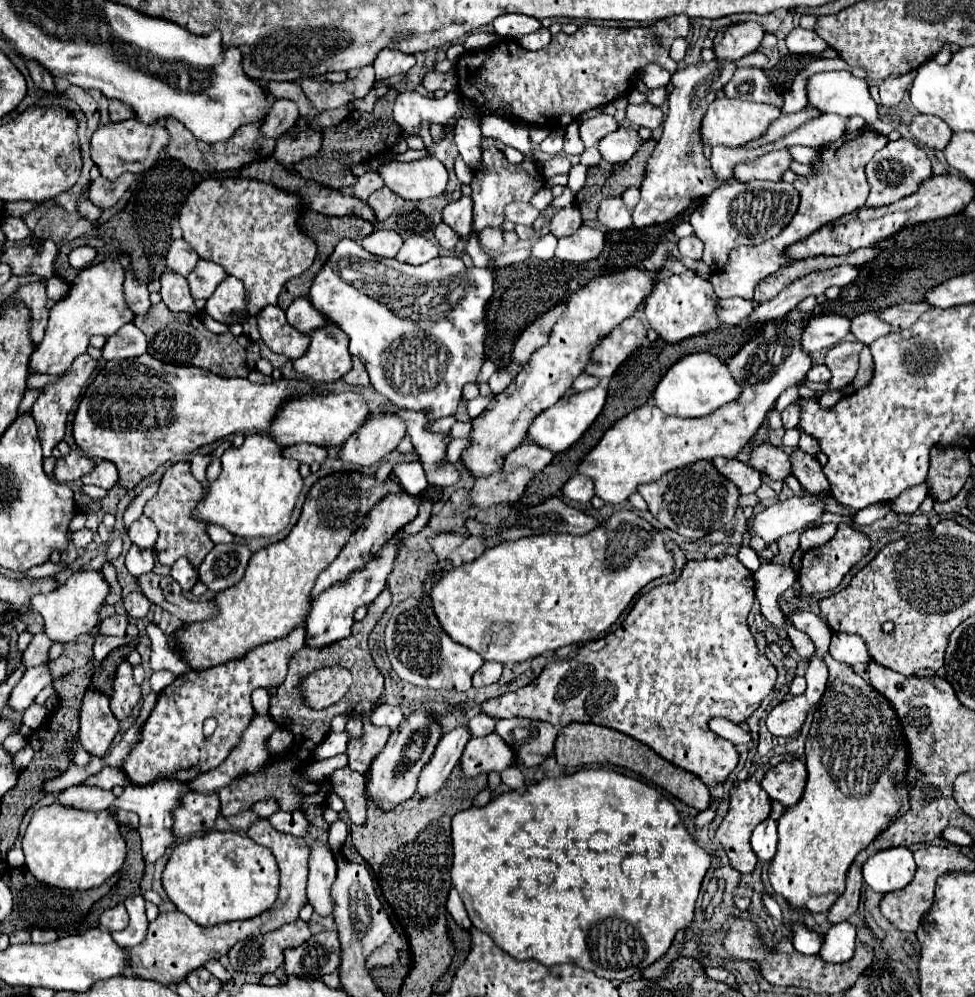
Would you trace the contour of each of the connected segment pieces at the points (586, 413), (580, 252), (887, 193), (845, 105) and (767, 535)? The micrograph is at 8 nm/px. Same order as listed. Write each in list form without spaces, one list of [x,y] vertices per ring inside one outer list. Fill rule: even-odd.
[[[597,385],[597,387],[589,389],[589,391],[581,391],[581,393],[569,395],[569,397],[565,397],[565,399],[557,401],[553,407],[545,409],[543,413],[539,413],[539,415],[533,419],[533,423],[531,423],[527,435],[529,435],[537,445],[541,445],[541,447],[545,447],[545,449],[551,449],[551,451],[555,451],[555,453],[561,453],[561,451],[569,449],[569,447],[589,429],[589,425],[597,419],[597,415],[601,413],[601,409],[603,409],[603,405],[605,405],[605,397],[607,397],[607,391],[605,391],[605,387],[601,387],[601,385]]]
[[[581,225],[573,235],[559,239],[555,257],[571,263],[587,262],[597,258],[603,251],[603,245],[605,245],[603,231]]]
[[[899,139],[899,141],[891,141],[889,145],[885,145],[867,163],[865,173],[867,173],[867,181],[871,185],[865,205],[867,207],[883,207],[883,205],[891,205],[903,197],[909,197],[911,193],[915,193],[919,183],[931,177],[931,163],[929,163],[923,147],[919,147],[917,143],[913,143],[909,139]]]
[[[823,71],[823,73],[815,73],[807,79],[807,107],[817,107],[817,111],[821,115],[825,113],[835,113],[835,115],[845,115],[845,117],[853,117],[859,115],[865,119],[865,127],[869,127],[871,131],[877,131],[883,135],[887,135],[895,130],[900,120],[894,125],[879,121],[879,113],[877,113],[877,103],[871,99],[869,93],[869,85],[865,79],[859,79],[855,75],[851,75],[849,71]]]
[[[793,495],[759,513],[753,527],[759,537],[773,543],[781,535],[801,531],[809,525],[819,525],[823,513],[825,501],[821,495]]]

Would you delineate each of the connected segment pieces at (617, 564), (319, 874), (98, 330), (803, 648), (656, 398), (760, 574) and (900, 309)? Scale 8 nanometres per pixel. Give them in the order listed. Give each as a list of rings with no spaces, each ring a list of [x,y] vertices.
[[[617,511],[613,513],[605,523],[597,525],[593,531],[589,531],[587,535],[581,535],[581,537],[575,537],[575,535],[537,535],[537,537],[523,537],[523,539],[517,539],[517,541],[507,541],[507,543],[499,543],[495,547],[489,547],[485,549],[485,553],[475,559],[473,563],[467,563],[467,565],[461,565],[457,567],[455,571],[449,571],[445,573],[433,587],[433,609],[441,621],[441,627],[445,629],[445,633],[477,651],[485,661],[499,661],[499,663],[517,663],[517,661],[525,661],[529,657],[537,657],[545,651],[555,651],[559,647],[565,647],[565,645],[571,645],[571,643],[589,643],[593,639],[597,639],[601,633],[605,633],[619,617],[621,613],[625,611],[625,607],[633,601],[633,597],[653,579],[659,579],[659,577],[669,577],[675,569],[675,559],[673,559],[673,553],[665,547],[665,541],[661,537],[661,533],[647,521],[643,519],[641,515],[637,515],[635,511]]]
[[[313,841],[309,845],[309,849],[311,849],[311,857],[309,857],[307,897],[309,897],[309,903],[313,905],[313,909],[325,917],[325,915],[331,915],[331,911],[333,911],[329,891],[335,881],[337,867],[335,867],[333,853],[327,843]]]
[[[105,261],[99,265],[91,265],[75,277],[71,291],[65,299],[53,305],[49,313],[49,323],[41,343],[37,343],[31,359],[29,359],[29,373],[47,373],[47,375],[63,375],[75,357],[87,351],[91,335],[113,335],[119,327],[133,319],[125,299],[123,299],[123,281],[125,269],[119,261]]]
[[[785,627],[785,631],[789,633],[789,639],[791,639],[795,651],[797,651],[801,657],[811,659],[815,647],[813,647],[813,641],[809,639],[809,635],[805,635],[803,631],[799,631],[799,629],[795,629],[795,627]]]
[[[693,353],[677,361],[667,375],[659,381],[659,385],[653,391],[653,403],[667,415],[685,417],[685,419],[697,419],[711,415],[725,403],[731,403],[741,395],[741,387],[729,375],[729,367],[725,361],[717,359],[709,353]]]
[[[765,563],[757,569],[757,573],[753,573],[755,595],[759,597],[761,613],[775,627],[785,627],[777,599],[783,591],[787,591],[795,583],[795,577],[797,575],[793,565],[781,565],[781,563]]]
[[[901,303],[879,313],[879,319],[891,325],[891,331],[903,331],[911,327],[921,313],[929,309],[927,303]]]

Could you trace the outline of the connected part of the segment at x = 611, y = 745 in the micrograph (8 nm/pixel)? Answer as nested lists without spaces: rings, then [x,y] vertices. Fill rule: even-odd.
[[[565,725],[563,729],[559,729],[557,741],[555,741],[555,757],[557,757],[557,763],[571,765],[571,767],[593,765],[593,763],[599,763],[599,765],[609,763],[609,765],[627,767],[627,769],[639,773],[641,777],[653,781],[655,785],[663,787],[665,791],[669,791],[673,797],[681,799],[689,807],[695,807],[697,811],[705,811],[711,803],[709,789],[703,785],[701,779],[697,779],[697,775],[679,769],[677,765],[659,757],[653,749],[649,749],[641,741],[627,737],[623,733],[617,733],[613,729],[605,729],[599,725]]]

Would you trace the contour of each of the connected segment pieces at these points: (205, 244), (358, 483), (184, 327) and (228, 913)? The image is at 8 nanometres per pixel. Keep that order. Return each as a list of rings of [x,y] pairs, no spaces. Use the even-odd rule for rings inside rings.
[[[205,179],[181,207],[179,225],[183,239],[205,261],[221,265],[227,275],[245,283],[249,315],[257,315],[267,305],[277,305],[283,285],[311,267],[317,247],[301,233],[297,217],[299,197],[273,185],[251,179]]]
[[[359,471],[321,477],[309,489],[301,517],[291,533],[283,541],[257,551],[251,557],[243,579],[235,587],[217,593],[215,603],[219,605],[219,615],[209,621],[189,623],[185,631],[177,633],[183,659],[193,669],[209,669],[241,659],[247,651],[267,641],[283,639],[297,625],[305,623],[311,607],[311,589],[319,573],[335,561],[349,535],[363,523],[369,509],[395,491],[403,491],[395,481],[387,479],[387,483],[381,483]]]
[[[165,303],[153,305],[145,317],[135,317],[133,323],[145,333],[149,355],[173,365],[205,367],[221,377],[247,377],[255,369],[255,361],[259,359],[259,347],[249,337],[211,333],[199,317],[189,313],[173,313]]]
[[[211,831],[179,843],[163,871],[163,887],[179,911],[197,925],[217,925],[237,919],[253,919],[265,913],[277,899],[279,869],[273,853],[247,835],[235,831]]]

